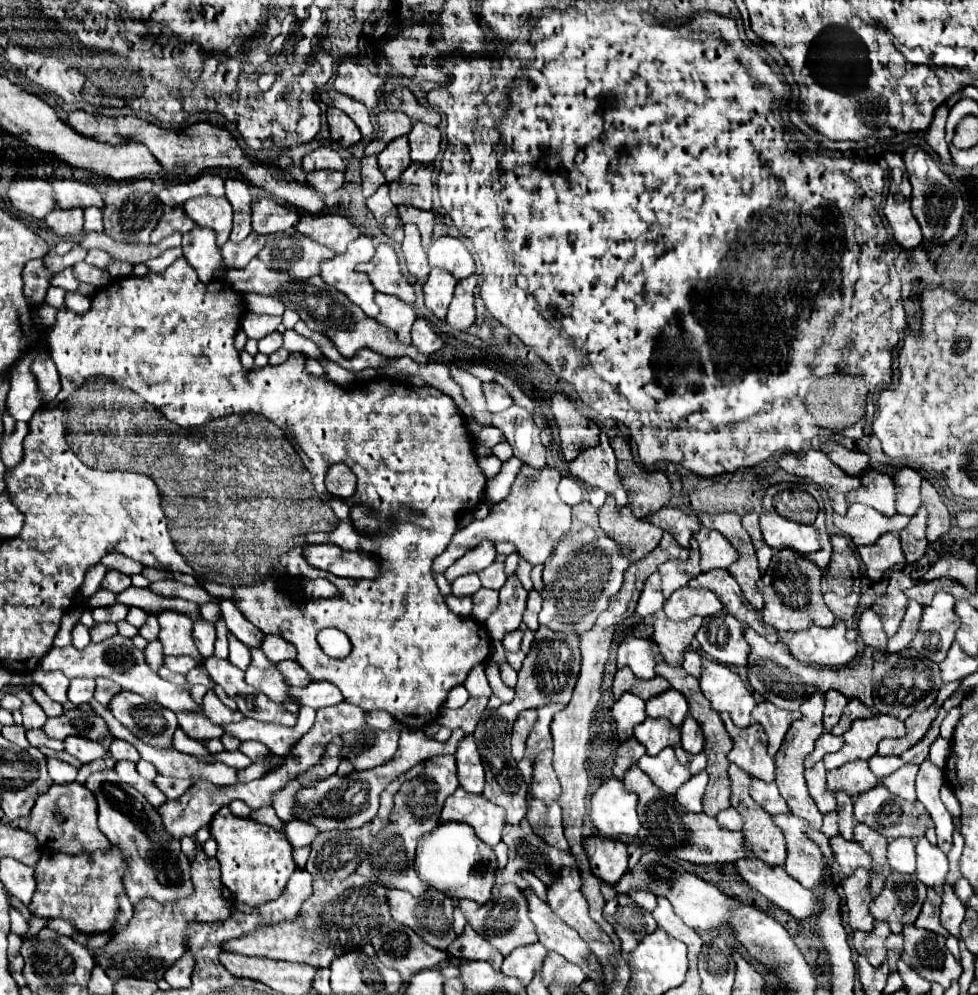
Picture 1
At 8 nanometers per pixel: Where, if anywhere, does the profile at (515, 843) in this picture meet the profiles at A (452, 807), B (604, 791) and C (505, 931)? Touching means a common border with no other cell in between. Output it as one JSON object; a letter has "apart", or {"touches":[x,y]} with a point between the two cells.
{"A":{"touches":[501,832]},"B":"apart","C":{"touches":[510,883]}}

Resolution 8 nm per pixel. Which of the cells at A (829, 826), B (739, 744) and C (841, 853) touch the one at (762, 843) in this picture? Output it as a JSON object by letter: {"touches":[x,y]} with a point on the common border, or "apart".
{"A":"apart","B":{"touches":[742,769]},"C":"apart"}

